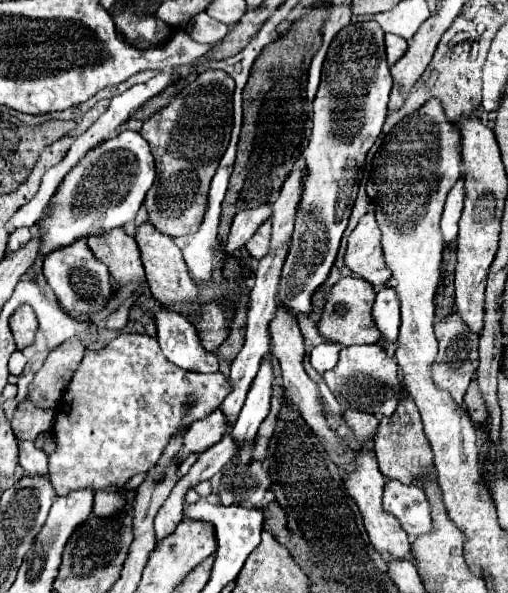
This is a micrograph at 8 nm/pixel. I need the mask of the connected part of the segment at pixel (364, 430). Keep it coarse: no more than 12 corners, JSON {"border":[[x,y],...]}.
{"border":[[345,411],[357,437],[367,437],[373,449],[377,417],[363,411]]}

